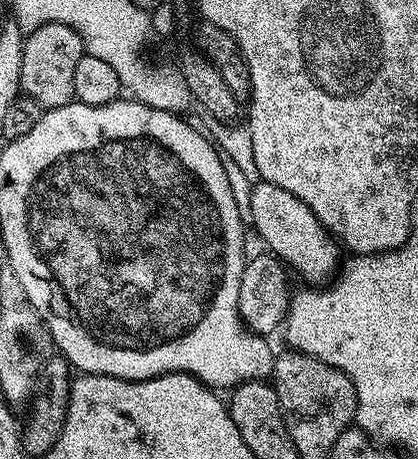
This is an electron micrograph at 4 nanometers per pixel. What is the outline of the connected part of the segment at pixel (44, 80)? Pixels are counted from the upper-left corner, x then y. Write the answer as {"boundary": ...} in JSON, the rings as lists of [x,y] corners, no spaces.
{"boundary":[[[43,23],[39,29],[24,36],[21,52],[21,90],[28,98],[34,99],[42,109],[74,102],[75,65],[79,65],[81,56],[85,54],[85,46],[75,29],[58,23]]]}

